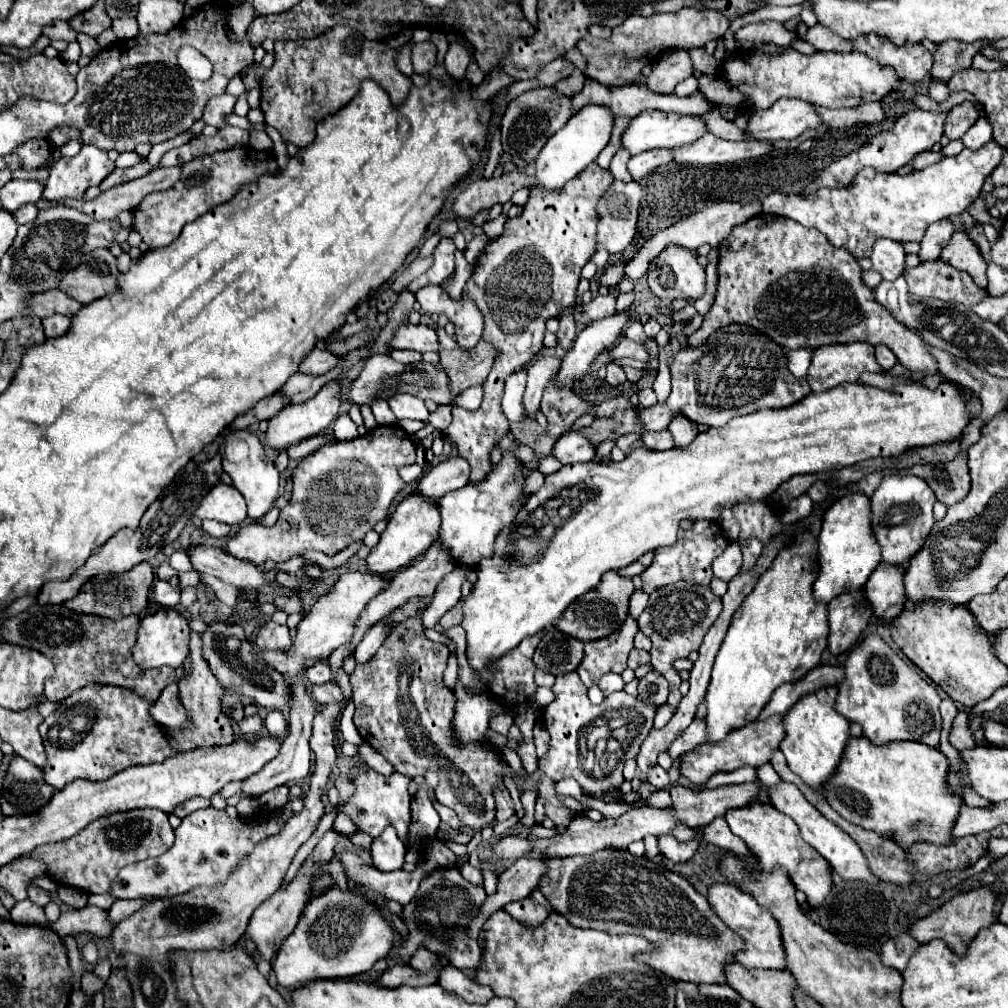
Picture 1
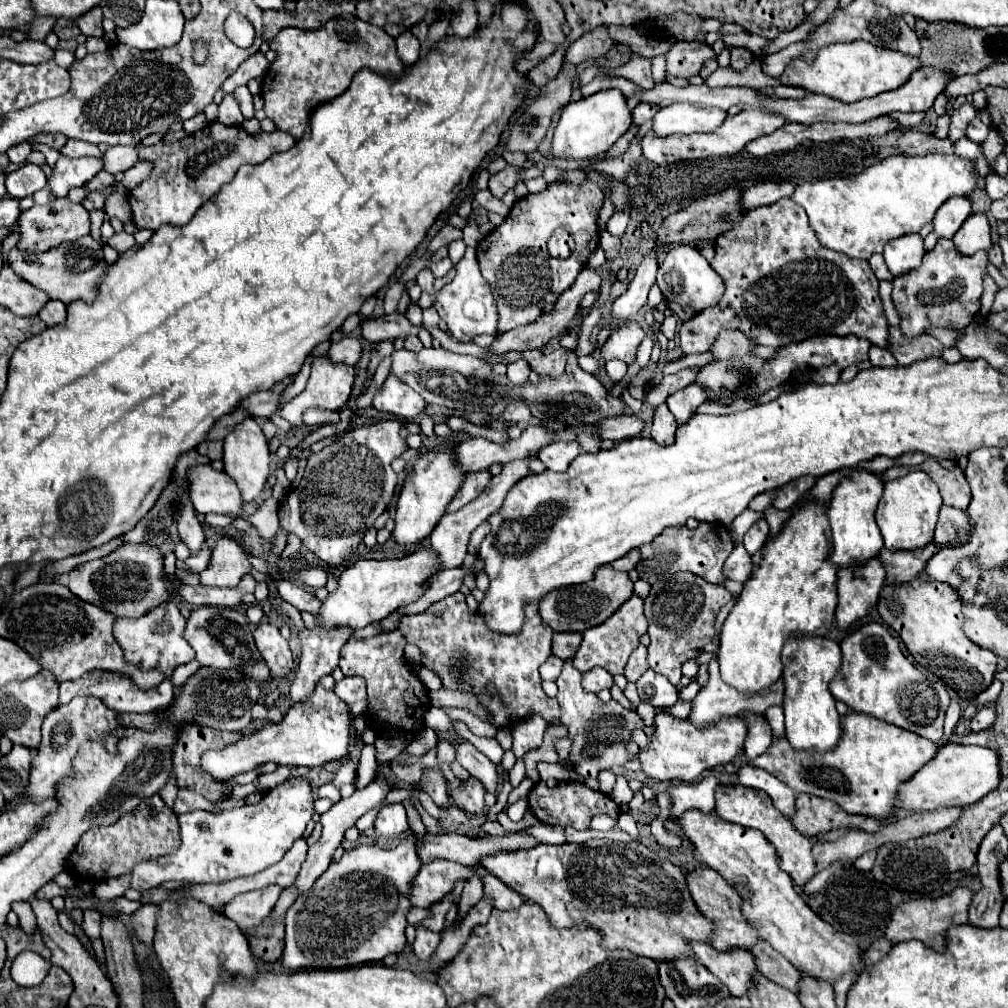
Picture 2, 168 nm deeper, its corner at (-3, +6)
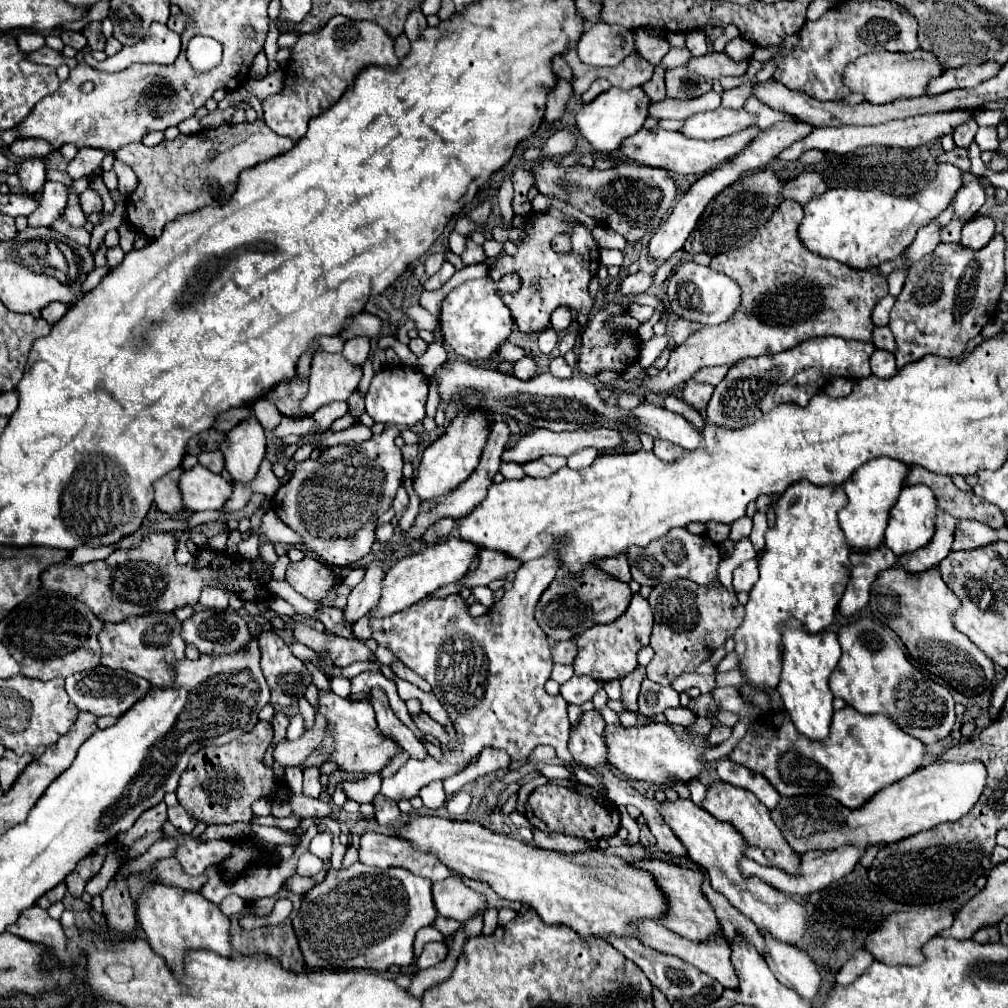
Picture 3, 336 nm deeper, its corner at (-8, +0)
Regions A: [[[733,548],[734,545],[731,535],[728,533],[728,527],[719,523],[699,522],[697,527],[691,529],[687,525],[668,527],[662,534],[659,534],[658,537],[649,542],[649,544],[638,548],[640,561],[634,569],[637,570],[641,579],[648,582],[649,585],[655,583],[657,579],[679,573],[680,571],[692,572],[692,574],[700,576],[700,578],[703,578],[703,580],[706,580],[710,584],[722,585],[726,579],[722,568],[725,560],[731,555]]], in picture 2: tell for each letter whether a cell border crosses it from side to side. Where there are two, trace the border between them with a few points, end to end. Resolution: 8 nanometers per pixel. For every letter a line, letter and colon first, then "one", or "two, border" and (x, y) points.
A: one

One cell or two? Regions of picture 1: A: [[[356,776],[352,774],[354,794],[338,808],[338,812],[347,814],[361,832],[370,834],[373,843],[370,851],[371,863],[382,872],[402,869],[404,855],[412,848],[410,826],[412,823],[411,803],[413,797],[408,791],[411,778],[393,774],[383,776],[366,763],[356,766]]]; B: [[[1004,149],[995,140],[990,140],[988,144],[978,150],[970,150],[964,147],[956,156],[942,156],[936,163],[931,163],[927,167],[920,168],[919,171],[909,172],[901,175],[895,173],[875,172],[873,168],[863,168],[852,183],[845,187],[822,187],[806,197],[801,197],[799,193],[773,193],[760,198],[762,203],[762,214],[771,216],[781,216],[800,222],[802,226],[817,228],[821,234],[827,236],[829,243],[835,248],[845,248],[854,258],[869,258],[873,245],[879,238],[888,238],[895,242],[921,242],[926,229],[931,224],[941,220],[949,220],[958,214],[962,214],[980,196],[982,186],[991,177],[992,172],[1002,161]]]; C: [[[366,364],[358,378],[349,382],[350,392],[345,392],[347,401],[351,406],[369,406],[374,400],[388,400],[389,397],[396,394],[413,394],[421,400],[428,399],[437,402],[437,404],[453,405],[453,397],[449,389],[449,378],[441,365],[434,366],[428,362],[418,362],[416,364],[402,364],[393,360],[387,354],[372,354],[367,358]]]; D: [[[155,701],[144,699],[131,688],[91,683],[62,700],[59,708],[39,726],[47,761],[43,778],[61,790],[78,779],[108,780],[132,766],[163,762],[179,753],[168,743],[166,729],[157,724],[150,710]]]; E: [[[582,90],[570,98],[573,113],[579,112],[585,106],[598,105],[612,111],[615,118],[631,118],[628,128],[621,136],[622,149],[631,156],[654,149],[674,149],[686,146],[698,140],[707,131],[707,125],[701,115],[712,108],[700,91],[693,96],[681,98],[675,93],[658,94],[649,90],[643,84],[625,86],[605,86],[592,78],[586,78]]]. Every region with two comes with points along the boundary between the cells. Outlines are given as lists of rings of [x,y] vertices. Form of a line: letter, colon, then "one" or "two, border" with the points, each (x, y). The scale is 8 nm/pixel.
A: two, border (373, 839), (390, 825), (395, 830), (397, 837), (407, 848)
B: one
C: one
D: one
E: two, border (700, 116), (697, 114), (646, 108), (631, 118)

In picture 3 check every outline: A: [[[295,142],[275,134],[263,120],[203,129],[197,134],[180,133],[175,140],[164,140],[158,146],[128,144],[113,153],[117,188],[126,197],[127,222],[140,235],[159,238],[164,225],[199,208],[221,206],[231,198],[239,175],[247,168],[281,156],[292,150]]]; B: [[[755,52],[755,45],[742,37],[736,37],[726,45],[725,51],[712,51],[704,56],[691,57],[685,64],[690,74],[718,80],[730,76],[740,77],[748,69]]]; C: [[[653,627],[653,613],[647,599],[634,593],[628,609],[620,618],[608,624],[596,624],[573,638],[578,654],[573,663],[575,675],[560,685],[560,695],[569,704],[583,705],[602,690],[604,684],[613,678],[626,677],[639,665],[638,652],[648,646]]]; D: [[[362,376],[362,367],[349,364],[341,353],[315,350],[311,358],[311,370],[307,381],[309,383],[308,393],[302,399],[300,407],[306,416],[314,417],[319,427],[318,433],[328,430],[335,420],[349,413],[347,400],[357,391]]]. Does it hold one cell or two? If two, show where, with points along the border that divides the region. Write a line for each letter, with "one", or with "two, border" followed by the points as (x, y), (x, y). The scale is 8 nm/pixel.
A: two, border (115, 160), (118, 159), (125, 163), (137, 178), (137, 185), (126, 198)
B: two, border (725, 51), (732, 59), (748, 61)
C: two, border (575, 675), (592, 675), (605, 682)
D: two, border (346, 401), (337, 400), (327, 403), (312, 415)

